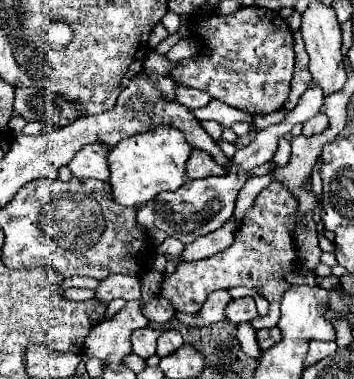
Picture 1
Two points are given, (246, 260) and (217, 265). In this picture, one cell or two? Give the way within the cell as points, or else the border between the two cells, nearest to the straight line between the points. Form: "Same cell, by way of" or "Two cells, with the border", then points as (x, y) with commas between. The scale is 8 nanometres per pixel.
Same cell, by way of (231, 262)

